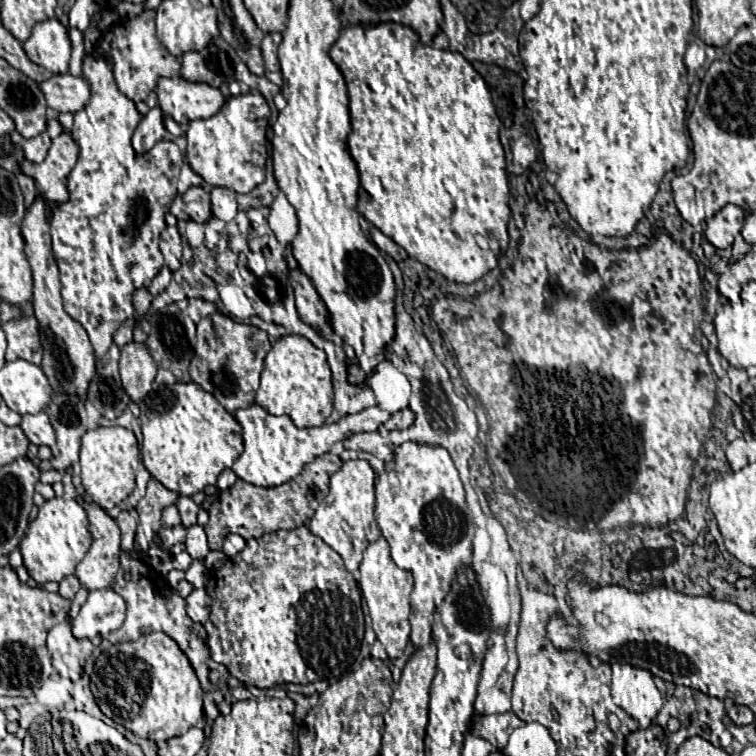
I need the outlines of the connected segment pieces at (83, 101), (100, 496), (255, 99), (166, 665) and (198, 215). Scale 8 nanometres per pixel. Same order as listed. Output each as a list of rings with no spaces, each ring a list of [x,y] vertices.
[[[57,74],[45,80],[45,84],[39,84],[39,90],[43,92],[47,106],[57,112],[79,112],[87,106],[87,100],[91,98],[89,84],[83,78],[75,78],[71,74]]]
[[[99,426],[97,430],[85,432],[81,438],[81,484],[85,494],[91,496],[91,500],[103,510],[111,510],[133,492],[136,470],[140,464],[140,446],[135,434],[127,428]]]
[[[259,92],[231,96],[215,116],[193,120],[187,128],[187,162],[191,170],[209,186],[231,188],[235,194],[251,192],[265,180],[267,120],[269,104]]]
[[[151,632],[135,642],[113,644],[105,652],[101,652],[95,662],[95,672],[91,674],[91,692],[105,716],[109,716],[111,720],[125,726],[141,738],[151,738],[159,742],[169,740],[173,736],[181,736],[191,727],[203,729],[205,726],[203,690],[199,686],[199,680],[185,652],[165,632]]]
[[[201,186],[189,188],[183,196],[183,212],[195,222],[207,222],[211,218],[211,198],[209,192]]]

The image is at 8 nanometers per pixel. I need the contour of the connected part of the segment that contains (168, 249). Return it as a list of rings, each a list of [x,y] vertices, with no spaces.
[[[169,226],[161,232],[161,242],[159,242],[159,250],[165,258],[165,264],[175,272],[181,266],[181,236],[177,232],[177,228]]]

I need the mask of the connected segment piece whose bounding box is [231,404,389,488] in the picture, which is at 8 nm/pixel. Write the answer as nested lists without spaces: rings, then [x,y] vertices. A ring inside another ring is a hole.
[[[253,404],[249,408],[241,408],[235,412],[237,422],[243,426],[243,440],[245,450],[231,466],[233,472],[253,484],[253,486],[281,486],[283,482],[295,478],[299,472],[303,472],[303,466],[315,460],[317,456],[331,450],[335,442],[343,442],[359,432],[373,432],[383,422],[389,420],[389,414],[381,408],[365,408],[363,412],[357,412],[355,416],[345,416],[343,420],[335,424],[323,424],[317,428],[297,428],[289,416],[273,416],[267,410],[263,410],[259,404]]]

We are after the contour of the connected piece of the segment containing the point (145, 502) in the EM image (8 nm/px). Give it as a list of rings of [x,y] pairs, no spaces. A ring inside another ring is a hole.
[[[151,478],[147,484],[147,494],[137,504],[139,514],[138,528],[135,536],[135,550],[141,554],[153,546],[152,540],[161,530],[161,510],[175,504],[179,498],[177,492],[165,488],[159,480]]]

